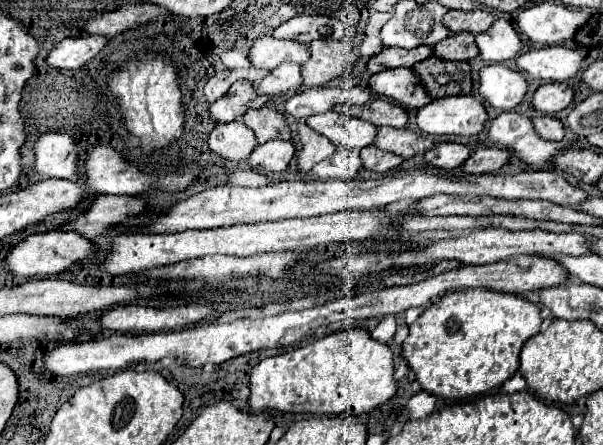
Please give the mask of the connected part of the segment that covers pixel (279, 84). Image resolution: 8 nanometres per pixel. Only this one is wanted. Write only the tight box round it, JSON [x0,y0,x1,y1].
[258,62,302,96]

